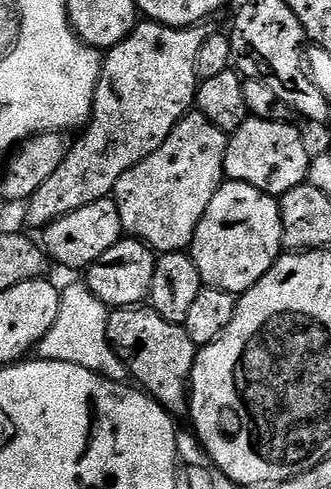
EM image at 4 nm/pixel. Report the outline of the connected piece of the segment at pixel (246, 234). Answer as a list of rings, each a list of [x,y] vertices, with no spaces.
[[[226,180],[221,189],[215,191],[193,236],[191,256],[202,282],[210,289],[222,289],[234,295],[246,293],[251,287],[255,287],[255,283],[259,283],[259,279],[263,279],[263,275],[267,275],[267,271],[271,271],[282,253],[281,207],[278,198],[251,187],[251,183]]]

